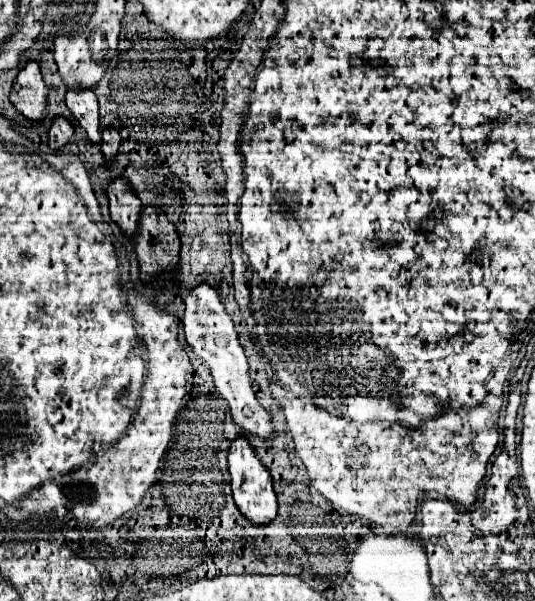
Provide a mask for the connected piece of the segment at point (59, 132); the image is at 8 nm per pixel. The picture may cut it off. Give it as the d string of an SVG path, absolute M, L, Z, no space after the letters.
M59 117L59 119L53 121L53 125L49 129L49 147L53 151L59 151L59 149L63 149L71 141L71 137L73 137L71 123L67 119Z

